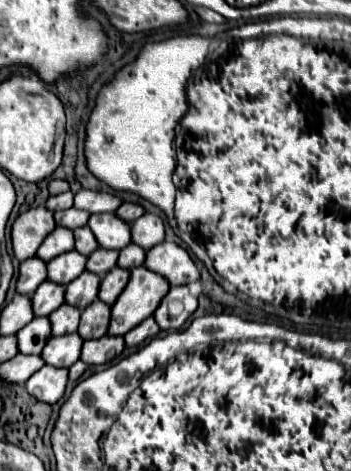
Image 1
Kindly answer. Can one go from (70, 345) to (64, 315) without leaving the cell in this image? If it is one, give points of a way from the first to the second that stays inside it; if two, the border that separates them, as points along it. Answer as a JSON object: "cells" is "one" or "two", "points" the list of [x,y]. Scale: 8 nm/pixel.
{"cells":"two","points":[[52,337],[77,332]]}

